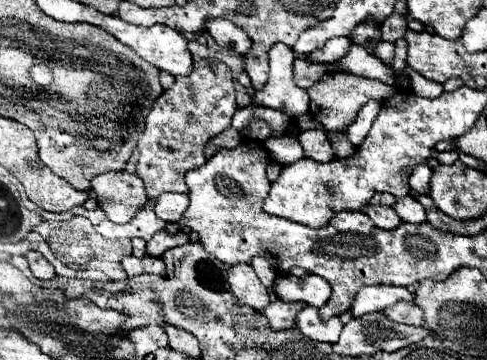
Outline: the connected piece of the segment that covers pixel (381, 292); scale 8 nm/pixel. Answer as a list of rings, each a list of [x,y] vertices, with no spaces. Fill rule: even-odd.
[[[371,285],[371,287],[361,287],[359,293],[355,295],[355,301],[351,305],[351,315],[363,317],[365,313],[381,311],[387,305],[395,305],[395,301],[413,301],[413,293],[409,293],[405,287],[389,287],[389,285]]]

